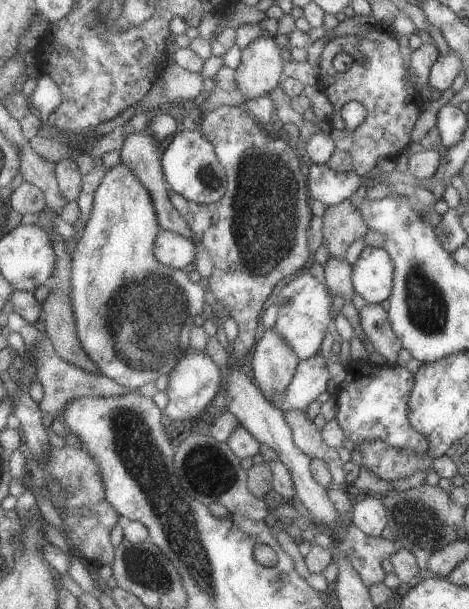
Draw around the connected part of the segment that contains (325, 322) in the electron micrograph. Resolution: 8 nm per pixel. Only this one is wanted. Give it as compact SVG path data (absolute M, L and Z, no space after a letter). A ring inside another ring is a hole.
M308 272L288 282L278 292L274 305L278 307L277 317L272 328L288 342L298 360L304 360L315 354L320 343L331 327L331 316L328 312L331 305L331 294L324 283L318 282Z

